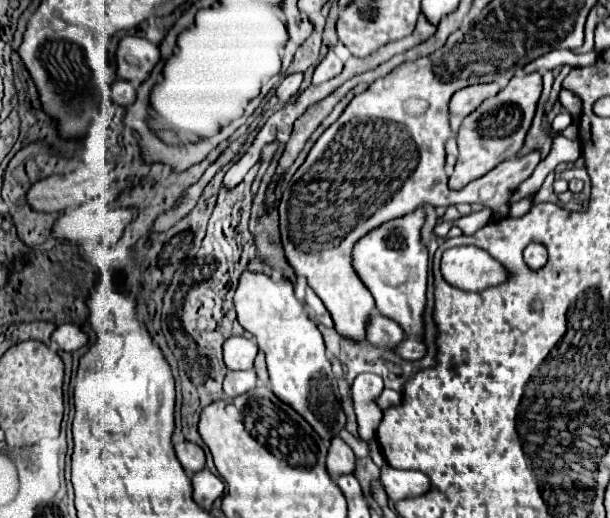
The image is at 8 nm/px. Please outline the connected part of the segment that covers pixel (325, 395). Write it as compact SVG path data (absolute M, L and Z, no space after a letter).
M244 272L234 296L234 306L238 312L238 322L256 338L260 350L266 354L272 392L284 400L284 404L296 408L296 412L300 412L300 416L312 424L314 432L324 442L338 436L346 426L338 382L326 358L322 334L296 300L292 284L288 280L272 282L264 274Z

